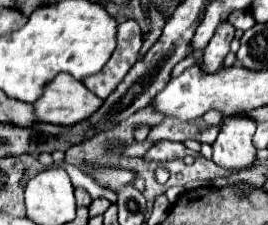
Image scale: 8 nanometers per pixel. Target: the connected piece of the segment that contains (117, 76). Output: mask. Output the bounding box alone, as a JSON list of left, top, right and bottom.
[83,20,143,98]

